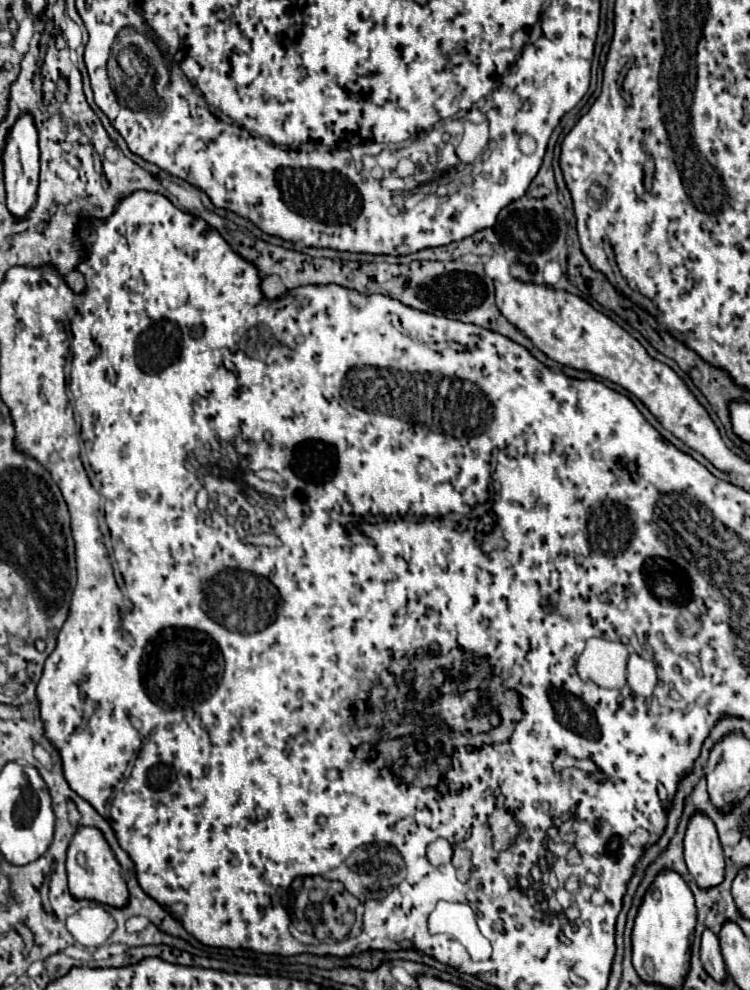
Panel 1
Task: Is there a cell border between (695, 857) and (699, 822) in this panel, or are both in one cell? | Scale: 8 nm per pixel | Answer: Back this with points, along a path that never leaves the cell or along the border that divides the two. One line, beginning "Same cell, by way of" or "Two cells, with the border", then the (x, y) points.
Same cell, by way of (696, 854)

